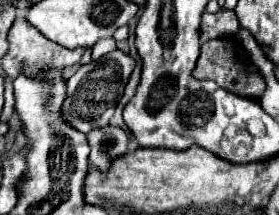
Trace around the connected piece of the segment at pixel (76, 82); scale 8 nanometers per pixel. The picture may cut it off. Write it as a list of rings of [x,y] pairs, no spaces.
[[[121,50],[109,52],[107,56],[81,66],[67,80],[67,98],[61,104],[61,116],[65,118],[65,122],[83,134],[89,134],[91,130],[109,124],[109,118],[115,112],[117,100],[123,96],[123,88],[133,68],[135,68],[135,60]]]

